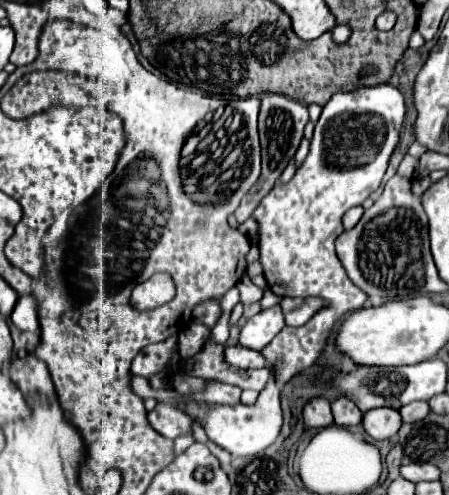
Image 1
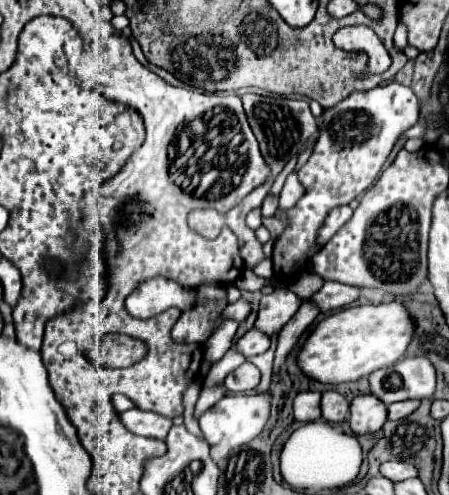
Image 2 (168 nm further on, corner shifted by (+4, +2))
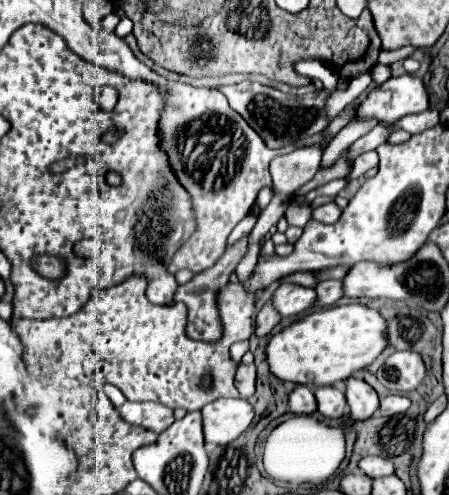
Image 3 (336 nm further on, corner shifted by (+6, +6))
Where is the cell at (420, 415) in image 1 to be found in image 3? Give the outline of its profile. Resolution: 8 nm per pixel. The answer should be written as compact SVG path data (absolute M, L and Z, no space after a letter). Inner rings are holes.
M390 394L386 398L380 400L380 414L382 416L394 416L394 414L402 414L406 412L410 406L410 400L406 396L400 394Z

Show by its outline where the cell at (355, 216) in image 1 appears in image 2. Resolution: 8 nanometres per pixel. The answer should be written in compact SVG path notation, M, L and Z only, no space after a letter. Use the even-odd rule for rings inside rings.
M340 206L340 208L334 208L328 216L326 216L326 220L324 220L324 224L320 226L320 232L318 232L318 246L324 246L348 220L350 220L350 216L352 216L352 208L350 206Z

